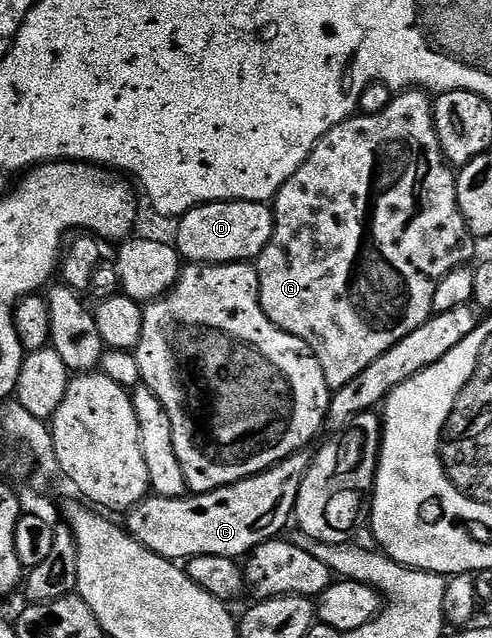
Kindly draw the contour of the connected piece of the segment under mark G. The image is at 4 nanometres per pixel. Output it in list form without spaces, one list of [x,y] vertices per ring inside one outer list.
[[[401,91],[389,102],[389,106],[379,115],[354,115],[341,125],[337,125],[311,151],[309,158],[283,183],[281,190],[271,202],[273,211],[273,234],[258,255],[255,268],[259,279],[259,299],[267,319],[275,323],[283,331],[303,339],[307,347],[319,359],[319,367],[323,367],[323,379],[327,379],[327,387],[336,391],[347,387],[355,375],[367,371],[383,351],[391,351],[403,335],[411,335],[415,327],[419,327],[428,317],[432,317],[435,291],[439,283],[451,271],[462,268],[473,257],[474,238],[465,225],[463,215],[457,202],[457,179],[454,170],[445,160],[439,147],[439,139],[433,122],[433,101],[425,91]]]

